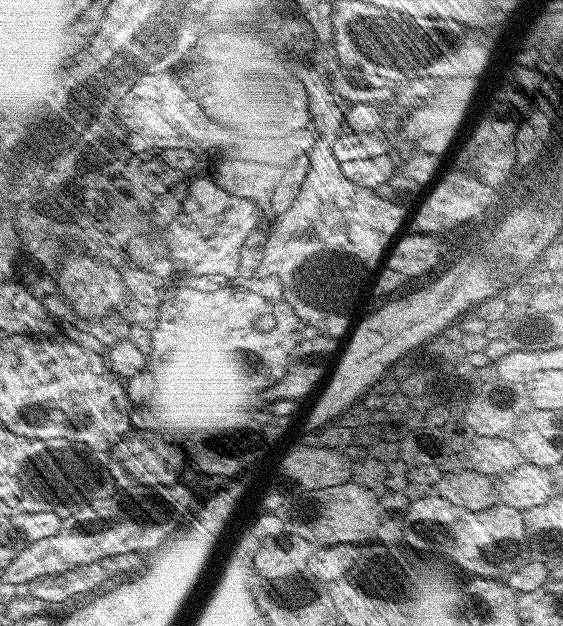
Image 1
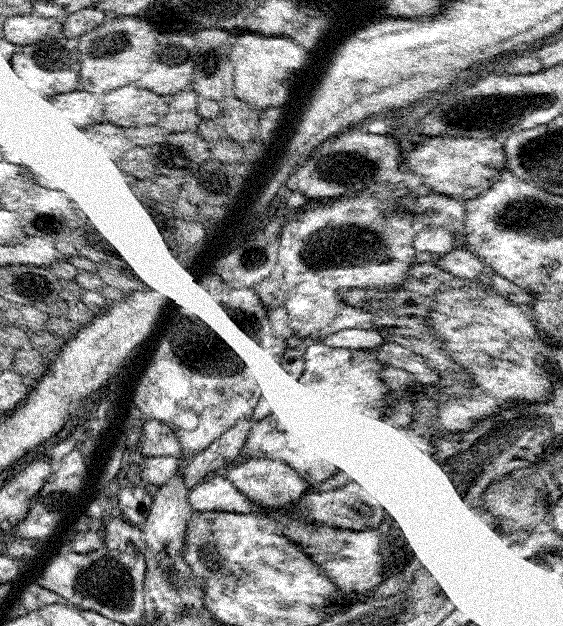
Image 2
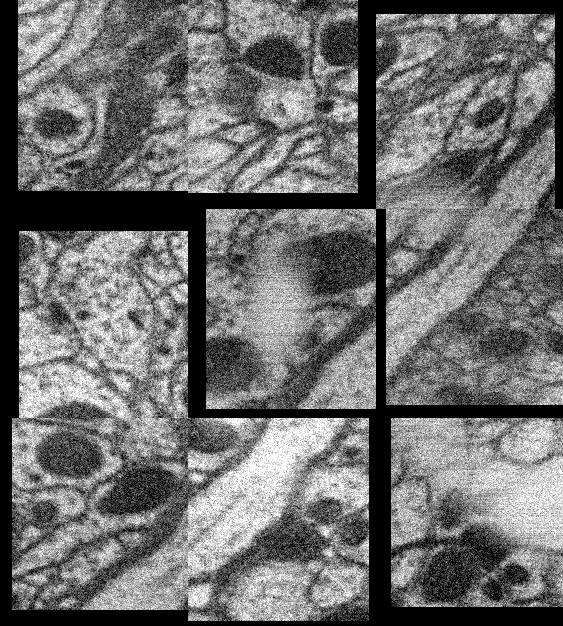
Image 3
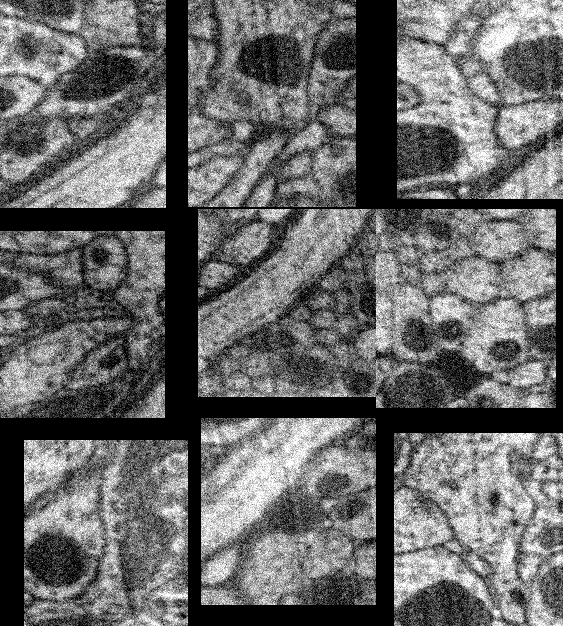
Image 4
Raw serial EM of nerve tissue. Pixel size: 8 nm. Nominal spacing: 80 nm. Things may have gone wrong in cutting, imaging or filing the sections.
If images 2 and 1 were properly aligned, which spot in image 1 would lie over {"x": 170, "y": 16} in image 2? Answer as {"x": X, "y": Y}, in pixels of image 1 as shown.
{"x": 440, "y": 567}

